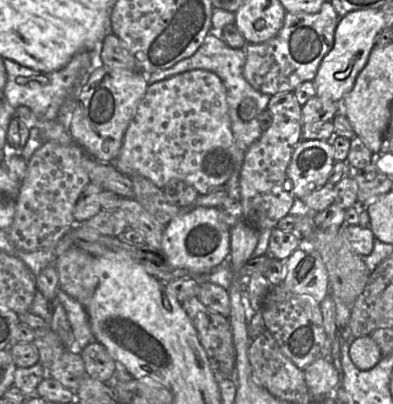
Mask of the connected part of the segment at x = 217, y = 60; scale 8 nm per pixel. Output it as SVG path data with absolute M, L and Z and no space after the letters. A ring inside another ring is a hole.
M209 32L198 50L188 58L185 58L170 68L152 72L147 75L149 84L167 79L174 75L194 69L205 69L215 73L226 88L229 117L234 140L234 169L226 182L228 197L240 200L240 172L247 149L262 135L258 116L267 109L271 95L261 93L254 89L243 76L245 63L244 49L233 49L229 47L217 32Z

